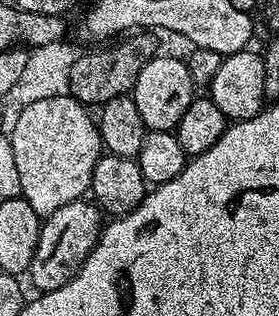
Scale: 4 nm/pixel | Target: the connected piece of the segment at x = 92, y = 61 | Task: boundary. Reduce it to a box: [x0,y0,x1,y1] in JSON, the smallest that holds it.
[67,32,158,108]

